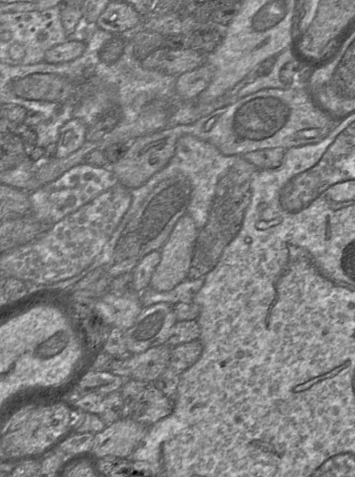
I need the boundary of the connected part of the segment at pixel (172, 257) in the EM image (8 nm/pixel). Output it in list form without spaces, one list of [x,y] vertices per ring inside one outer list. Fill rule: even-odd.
[[[188,213],[180,217],[160,249],[161,259],[152,274],[150,288],[158,292],[169,291],[187,278],[198,231]]]

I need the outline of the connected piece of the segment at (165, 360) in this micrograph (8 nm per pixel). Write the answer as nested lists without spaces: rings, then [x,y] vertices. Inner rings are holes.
[[[153,346],[145,352],[128,357],[128,379],[154,383],[165,371],[170,360],[171,347]]]

